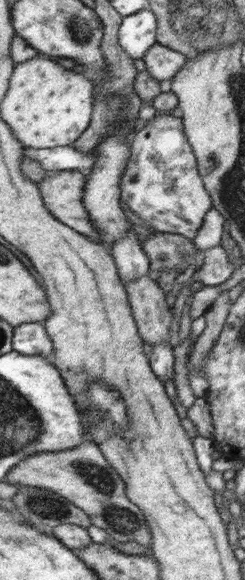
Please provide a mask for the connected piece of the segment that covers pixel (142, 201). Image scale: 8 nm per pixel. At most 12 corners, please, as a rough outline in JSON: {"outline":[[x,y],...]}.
{"outline":[[179,116],[134,134],[120,199],[194,238],[210,204]]}

